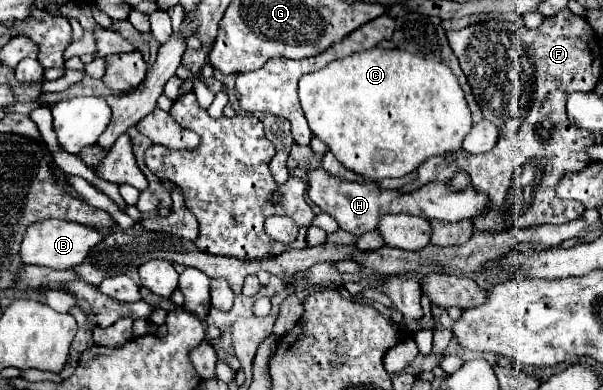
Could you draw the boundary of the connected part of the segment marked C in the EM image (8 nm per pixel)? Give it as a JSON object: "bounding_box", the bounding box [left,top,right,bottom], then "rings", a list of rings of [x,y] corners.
{"bounding_box":[298,46,472,182],"rings":[[[376,46],[334,60],[316,72],[304,74],[300,78],[298,94],[310,130],[330,148],[338,162],[346,170],[376,182],[414,172],[430,156],[460,150],[464,136],[472,128],[470,108],[452,70],[442,62],[426,60],[406,50],[386,50]]]}

